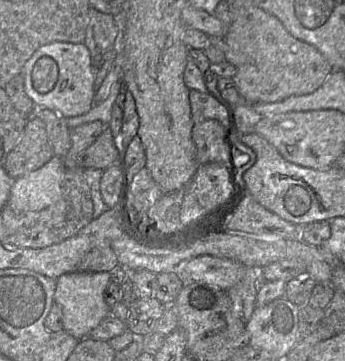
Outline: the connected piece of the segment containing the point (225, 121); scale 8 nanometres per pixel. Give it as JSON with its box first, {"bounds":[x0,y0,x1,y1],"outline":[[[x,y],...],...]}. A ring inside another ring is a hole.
{"bounds":[189,90,232,130],"outline":[[[197,90],[189,91],[189,101],[191,107],[191,116],[194,124],[201,123],[208,119],[214,119],[219,121],[223,127],[228,130],[232,129],[232,119],[230,117],[231,107],[227,103],[220,103],[211,93],[202,93]]]}

